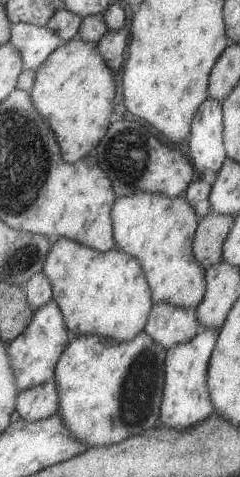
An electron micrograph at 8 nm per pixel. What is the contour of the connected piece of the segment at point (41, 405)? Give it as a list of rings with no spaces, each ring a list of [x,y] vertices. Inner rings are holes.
[[[53,380],[19,392],[16,410],[21,418],[33,422],[55,415],[59,410],[59,403],[58,388]]]

